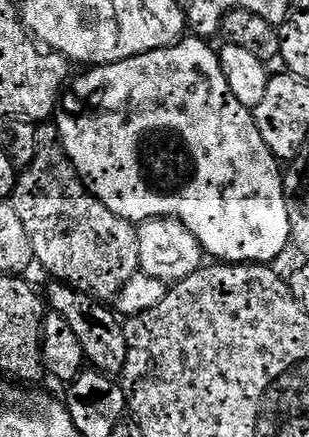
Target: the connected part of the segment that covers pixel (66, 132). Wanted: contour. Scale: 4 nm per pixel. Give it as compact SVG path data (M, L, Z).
M186 36L175 42L173 46L165 46L159 50L153 50L147 54L141 54L140 56L132 56L128 60L120 60L119 62L113 62L107 66L95 66L87 69L85 71L87 74L80 75L78 79L75 77L73 81L69 83L68 89L65 93L61 95L60 105L56 110L56 125L58 127L60 145L62 149L65 150L67 156L69 156L70 163L74 165L74 170L77 172L79 178L81 178L82 183L86 185L86 189L90 191L92 196L96 196L96 200L100 200L103 204L105 204L105 206L107 206L107 208L116 216L120 216L124 220L128 220L135 224L150 221L153 218L174 218L196 238L202 246L203 251L205 251L209 257L210 254L214 257L211 259L217 260L222 264L274 264L277 263L277 258L285 252L286 246L288 250L288 247L291 245L288 204L284 200L284 184L282 183L284 170L280 165L279 160L276 159L274 154L269 150L268 145L264 144L264 139L260 134L260 129L256 126L256 120L254 119L251 107L240 104L240 100L236 100L236 96L232 96L232 88L228 88L228 80L224 76L224 68L222 67L222 59L219 51L217 49L213 50L210 45L211 43L209 41L203 40L197 36Z

